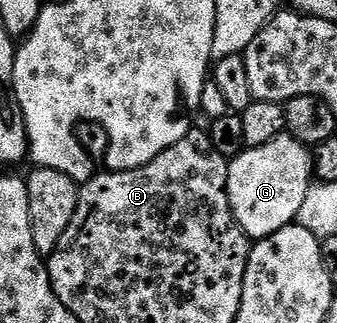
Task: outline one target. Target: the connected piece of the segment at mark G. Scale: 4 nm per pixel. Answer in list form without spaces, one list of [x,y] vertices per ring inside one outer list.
[[[284,132],[277,140],[261,144],[261,148],[248,148],[236,158],[230,159],[227,167],[227,195],[237,224],[252,240],[273,236],[281,228],[295,222],[297,212],[305,200],[305,192],[313,184],[313,154],[308,147],[300,144]]]

